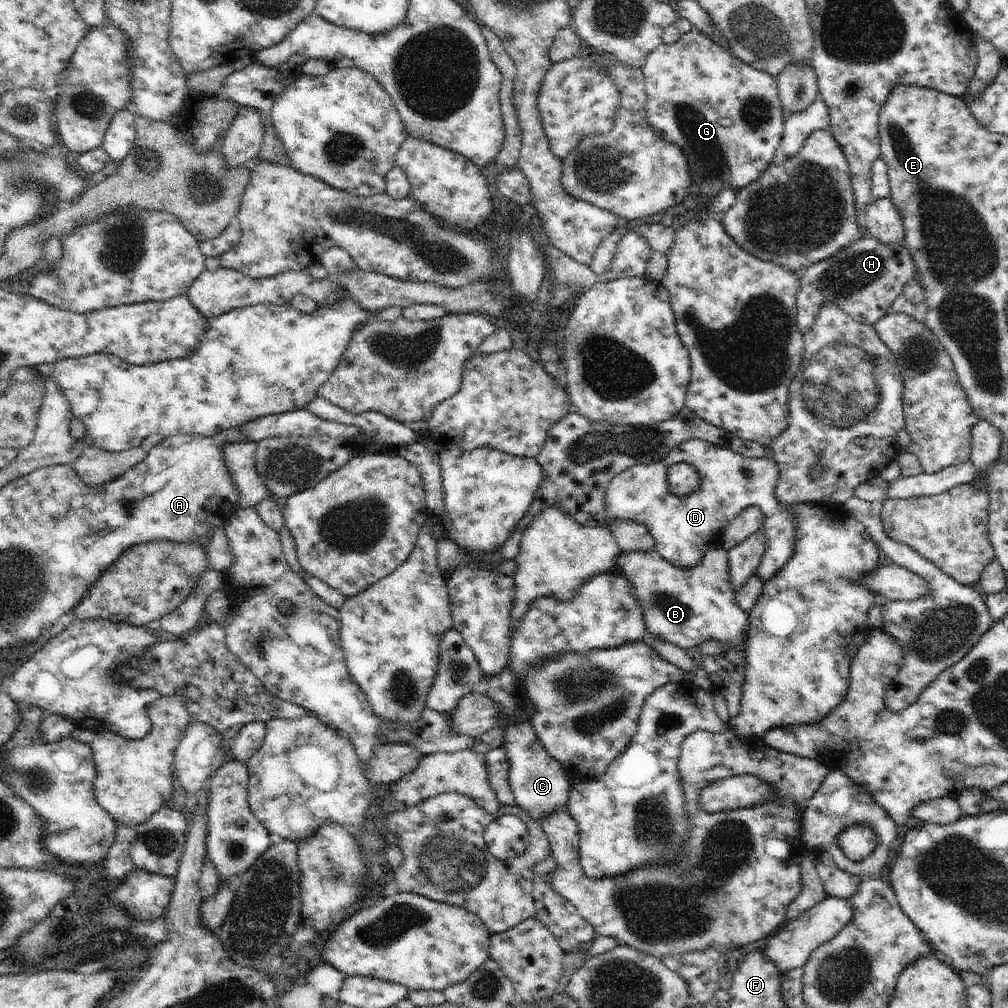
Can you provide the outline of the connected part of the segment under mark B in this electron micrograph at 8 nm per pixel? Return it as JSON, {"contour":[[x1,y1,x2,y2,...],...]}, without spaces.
{"contour":[[654,548,647,551,622,551,620,553,620,556,618,556,615,569,621,573,624,577,629,579,629,581,632,584,632,591,635,597,637,598,637,603,641,607,641,611,644,617,644,622,647,628,648,637,652,636,656,639,660,638,662,642,669,642,674,643,675,645,681,646,683,649,690,648,690,646,700,646,707,638,715,638,719,641,722,641,723,643,730,643,730,647,726,648,734,648,734,643,737,645,741,645,742,643,747,642,747,638,749,636,749,620,748,615,746,611,743,611,741,609,741,606,738,606,738,603,734,600,735,598,735,588,732,586,732,583,729,579,729,551,727,551,724,548,715,548,714,550,711,550,698,562,698,564,689,571,682,571,681,569,678,569,675,566,672,566,669,562,666,562,665,558,662,558,660,556,660,553]]}

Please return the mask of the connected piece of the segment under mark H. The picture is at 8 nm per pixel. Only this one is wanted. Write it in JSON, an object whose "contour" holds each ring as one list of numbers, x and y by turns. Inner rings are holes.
{"contour":[[869,237,860,239,799,274,799,289,795,294,798,330,805,335,811,329,819,308,826,301,844,309,856,322,873,326,874,323,888,314,892,301,903,292,903,288,908,283,917,280,917,274,917,266,903,240,902,243,883,243]]}

